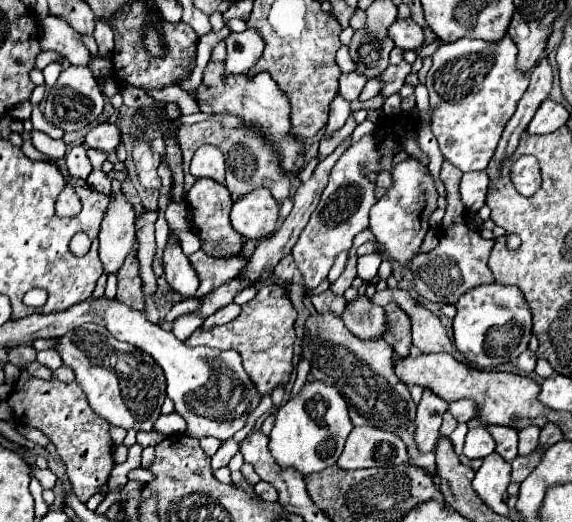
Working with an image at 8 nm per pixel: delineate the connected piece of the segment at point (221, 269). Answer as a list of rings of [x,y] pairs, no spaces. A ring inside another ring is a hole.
[[[197,250],[191,256],[191,264],[201,280],[197,296],[205,296],[207,292],[213,290],[213,286],[221,286],[235,278],[241,268],[247,264],[243,256],[233,256],[233,258],[211,258],[203,250]]]

